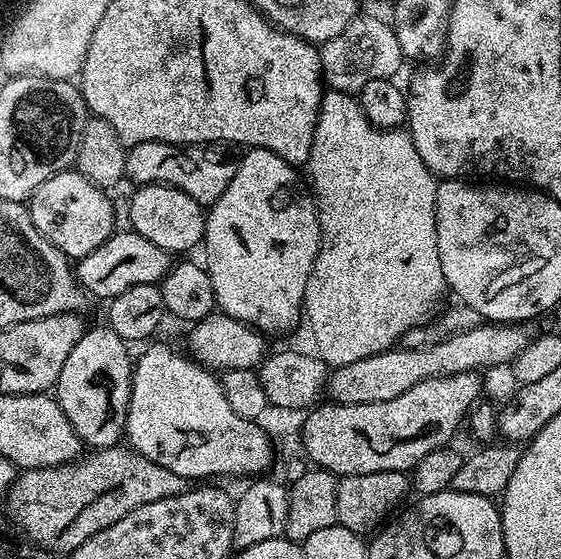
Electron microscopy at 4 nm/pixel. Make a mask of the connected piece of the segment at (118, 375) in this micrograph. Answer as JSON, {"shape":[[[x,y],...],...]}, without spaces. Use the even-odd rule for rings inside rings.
{"shape":[[[107,325],[93,327],[86,335],[77,339],[77,344],[68,348],[67,359],[59,373],[55,386],[55,398],[58,405],[74,426],[75,433],[81,438],[82,444],[89,449],[115,447],[122,442],[125,434],[125,418],[129,412],[129,398],[133,388],[134,360],[129,359],[130,344],[125,342],[119,333],[115,333]]]}

